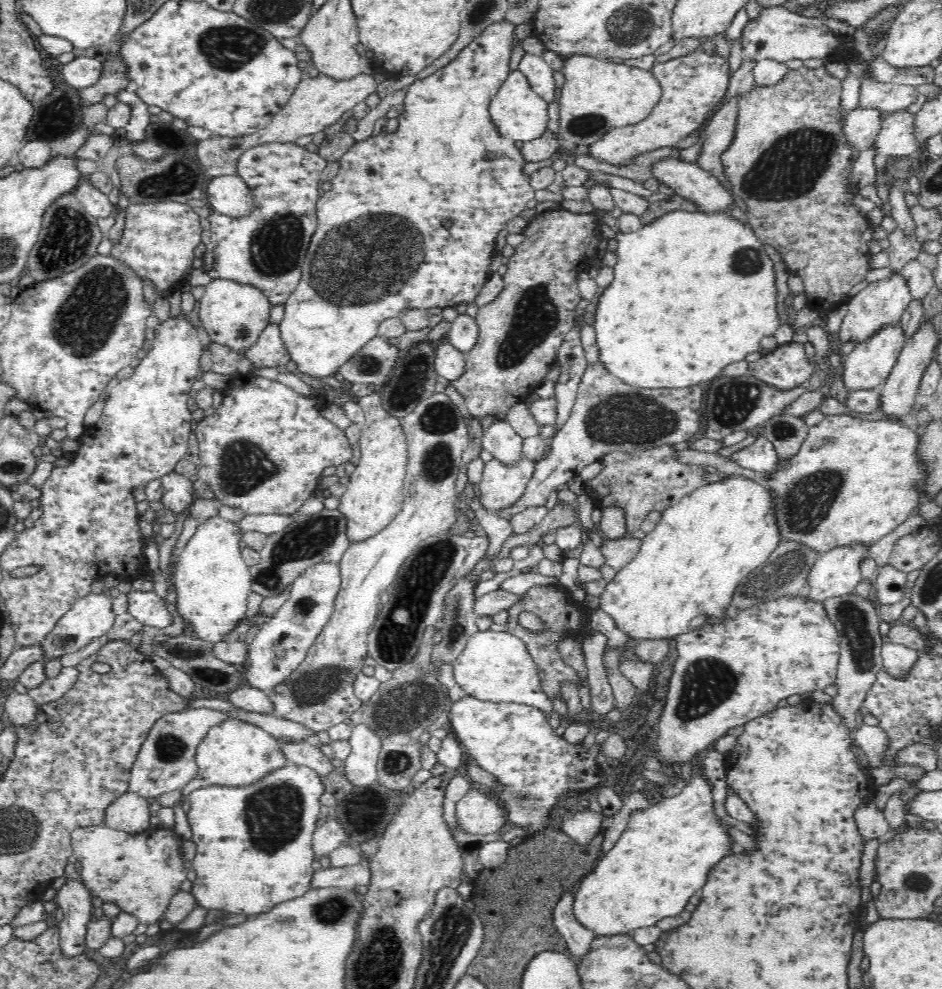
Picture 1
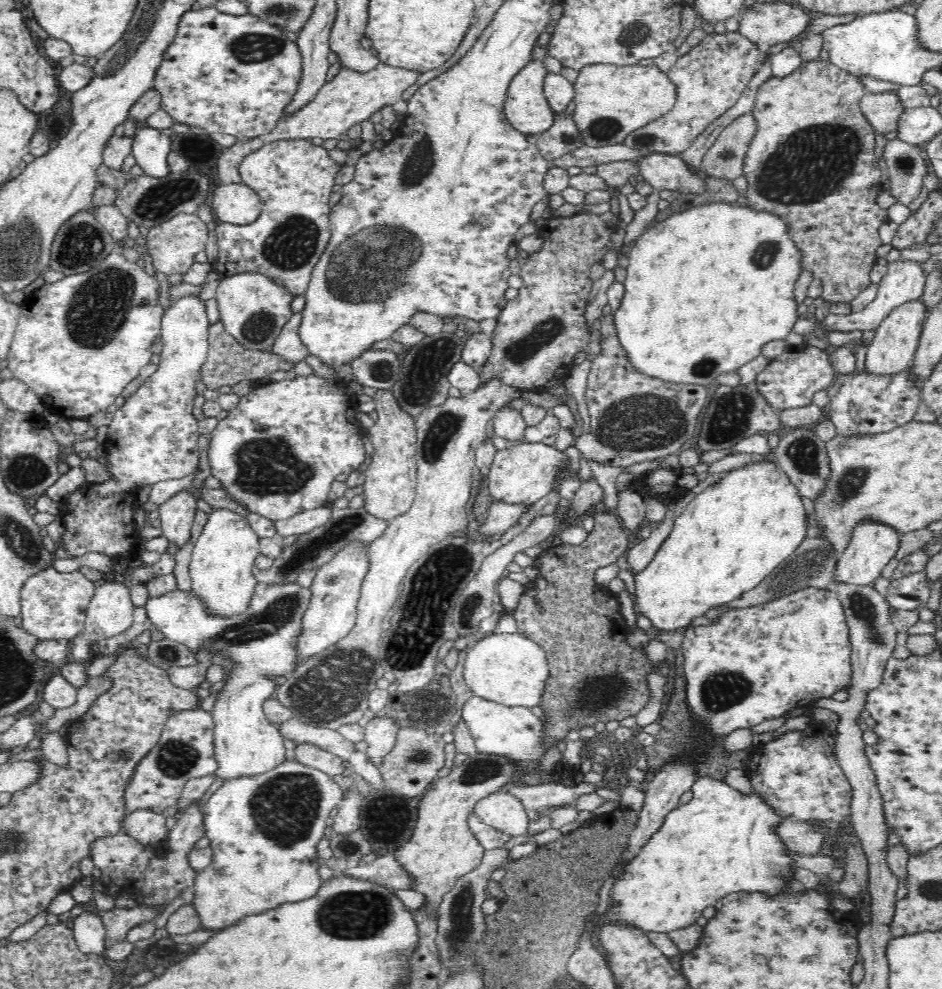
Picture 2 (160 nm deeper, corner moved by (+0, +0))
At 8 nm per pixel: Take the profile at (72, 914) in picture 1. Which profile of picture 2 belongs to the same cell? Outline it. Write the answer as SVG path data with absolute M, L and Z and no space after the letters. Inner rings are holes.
M80 912L73 917L69 923L72 931L72 938L76 943L76 948L84 954L100 955L106 946L103 943L105 932L103 924L98 915L87 912Z

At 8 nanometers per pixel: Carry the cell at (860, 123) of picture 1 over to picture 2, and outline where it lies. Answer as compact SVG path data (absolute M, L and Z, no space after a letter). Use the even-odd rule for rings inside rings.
M895 91L884 94L865 93L860 97L859 109L876 135L894 132L898 115L904 110L897 101Z

